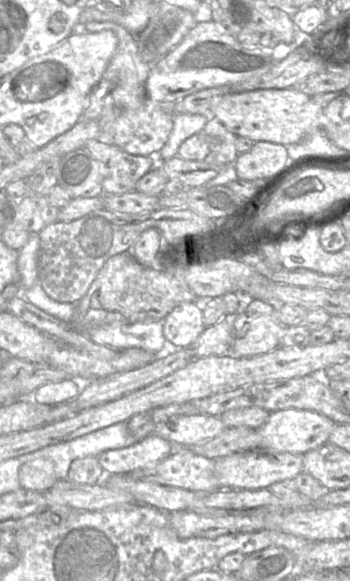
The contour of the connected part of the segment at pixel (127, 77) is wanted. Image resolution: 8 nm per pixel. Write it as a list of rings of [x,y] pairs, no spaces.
[[[93,21],[85,25],[87,32],[102,30],[111,30],[116,34],[118,47],[96,86],[99,88],[100,96],[103,97],[103,109],[97,120],[100,135],[96,139],[116,145],[132,155],[149,156],[162,149],[172,132],[172,106],[163,106],[148,97],[145,83],[152,64],[144,62],[139,55],[136,35],[109,21]]]

